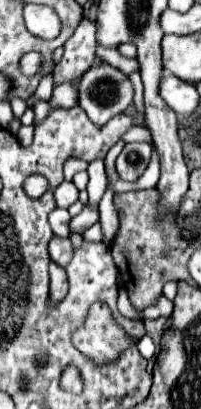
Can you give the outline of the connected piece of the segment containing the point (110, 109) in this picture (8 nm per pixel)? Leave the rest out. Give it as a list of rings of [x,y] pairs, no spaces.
[[[103,62],[97,68],[91,68],[79,86],[79,106],[87,112],[89,120],[95,126],[107,124],[113,116],[125,112],[133,100],[133,86],[129,78]]]

